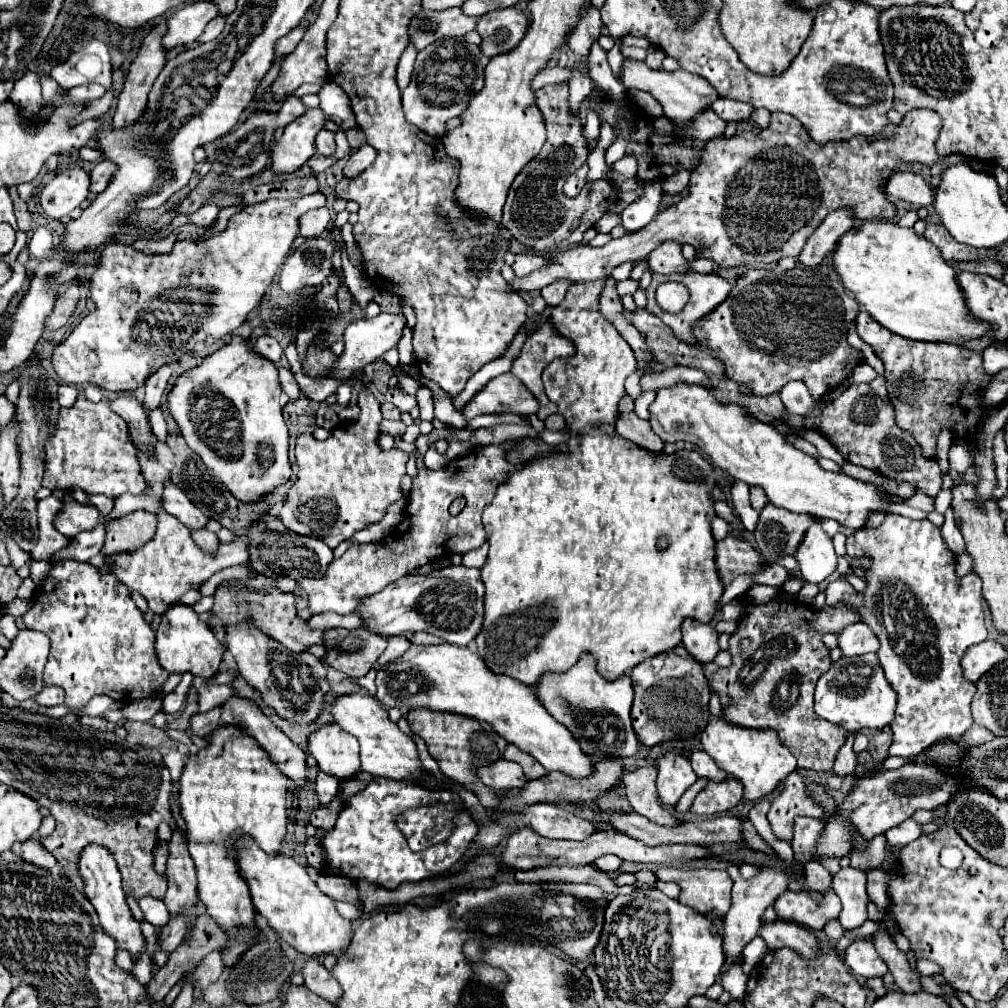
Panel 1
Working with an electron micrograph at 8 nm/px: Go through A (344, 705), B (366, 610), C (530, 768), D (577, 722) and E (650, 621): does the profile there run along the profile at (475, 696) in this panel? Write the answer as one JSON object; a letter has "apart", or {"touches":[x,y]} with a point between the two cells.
{"A":{"touches":[380,703]},"B":{"touches":[455,644]},"C":{"touches":[530,756]},"D":{"touches":[563,725]},"E":{"touches":[502,674]}}

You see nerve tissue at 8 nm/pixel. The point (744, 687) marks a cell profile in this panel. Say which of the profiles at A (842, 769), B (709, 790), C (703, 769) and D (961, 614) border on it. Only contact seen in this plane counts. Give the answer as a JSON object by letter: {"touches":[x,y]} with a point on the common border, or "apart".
{"A":{"touches":[837,754]},"B":"apart","C":"apart","D":{"touches":[846,608]}}

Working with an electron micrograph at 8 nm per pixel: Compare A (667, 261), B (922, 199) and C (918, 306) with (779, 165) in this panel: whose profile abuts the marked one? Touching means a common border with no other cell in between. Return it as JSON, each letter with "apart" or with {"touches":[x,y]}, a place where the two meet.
{"A":{"touches":[663,242]},"B":{"touches":[887,181]},"C":{"touches":[877,219]}}

